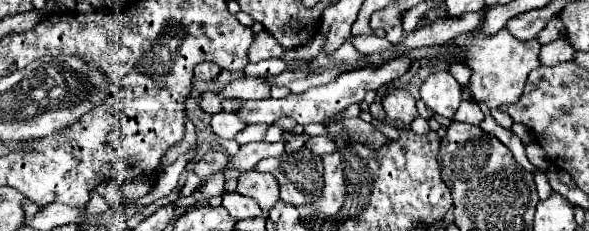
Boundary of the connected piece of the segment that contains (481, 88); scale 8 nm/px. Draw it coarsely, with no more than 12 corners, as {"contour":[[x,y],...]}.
{"contour":[[459,35],[473,71],[463,91],[513,105],[539,63],[537,39]]}

